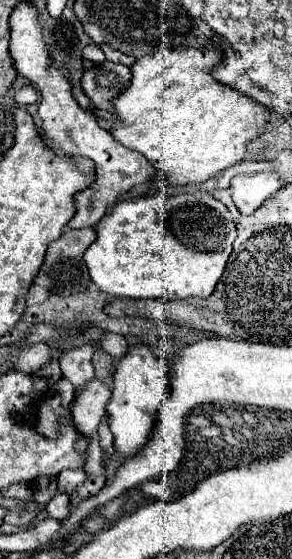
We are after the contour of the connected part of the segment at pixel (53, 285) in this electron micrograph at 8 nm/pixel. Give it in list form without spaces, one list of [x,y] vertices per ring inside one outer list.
[[[93,228],[65,230],[59,240],[55,240],[55,242],[49,244],[45,260],[53,260],[53,262],[47,262],[47,266],[43,262],[43,266],[41,266],[41,270],[39,270],[37,278],[35,278],[35,284],[47,288],[51,294],[61,294],[61,296],[77,294],[77,292],[87,290],[89,284],[91,284],[91,280],[89,280],[89,274],[87,274],[87,266],[83,262],[83,254],[85,254],[85,250],[89,248],[89,244],[93,240],[95,240],[95,230]]]

